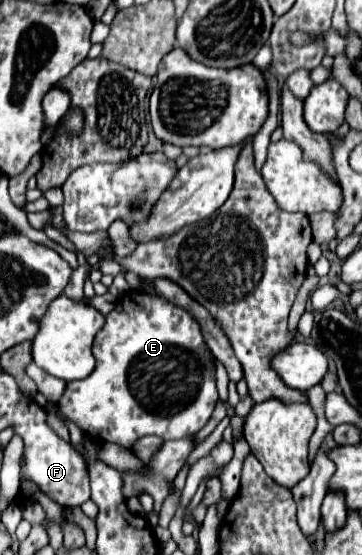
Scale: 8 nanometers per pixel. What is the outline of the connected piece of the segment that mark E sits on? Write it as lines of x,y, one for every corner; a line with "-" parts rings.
131,291
121,297
115,309
105,317
105,325
95,337
93,355
97,365
91,377
67,383
67,389
57,405
67,419
75,421
81,431
95,441
111,441
129,449
143,435
163,437
163,441
191,437
203,429
219,401
213,355
203,341
197,321
185,309
159,295
151,297

